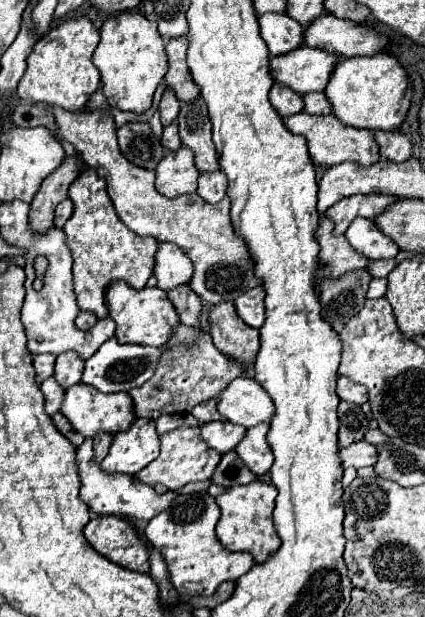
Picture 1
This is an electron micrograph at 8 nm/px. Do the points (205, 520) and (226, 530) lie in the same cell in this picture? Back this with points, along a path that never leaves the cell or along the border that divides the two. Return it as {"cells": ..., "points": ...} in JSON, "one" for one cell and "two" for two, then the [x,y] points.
{"cells":"two","points":[[216,498],[220,508],[220,518],[216,525],[216,535],[219,542],[233,552],[244,551],[246,554],[251,553],[254,563]]}

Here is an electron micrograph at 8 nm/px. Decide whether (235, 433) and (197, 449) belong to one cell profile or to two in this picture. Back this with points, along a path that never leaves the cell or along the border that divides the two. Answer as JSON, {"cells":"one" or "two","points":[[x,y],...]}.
{"cells":"two","points":[[200,425],[201,438],[212,449],[217,450],[217,452],[220,452],[222,455]]}

